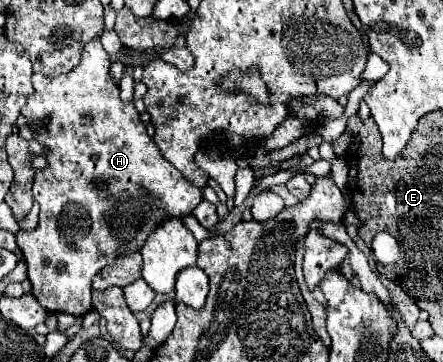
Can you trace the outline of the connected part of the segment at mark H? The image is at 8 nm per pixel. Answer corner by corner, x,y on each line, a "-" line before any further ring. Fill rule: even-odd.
98,39
94,41
88,41
82,49
82,61
78,67
74,67
72,71
64,73
64,75
58,75
54,79
42,75
42,73
34,73
32,75
32,85
34,85
34,93
28,97
28,103
26,107
22,109
22,115
30,121
44,121
46,117
50,117
50,123
48,125
32,125
32,129
38,131
36,139
48,147
48,167
42,169
42,171
36,171
36,177
34,177
34,199
40,203
40,223
34,231
18,231
16,233
16,243
26,259
26,265
28,265
28,279
32,283
32,295
38,299
38,303
46,309
46,311
52,311
52,313
70,313
74,317
78,315
86,315
90,309
92,309
92,277
106,265
110,265
116,257
124,255
126,251
138,251
142,247
142,243
146,241
146,235
150,235
150,231
154,231
154,227
158,227
158,223
162,223
162,219
166,215
174,215
174,217
180,217
180,215
188,215
192,213
192,209
202,201
202,189
190,185
184,175
170,163
162,157
162,153
158,151
158,147
154,145
154,141
148,137
146,133
146,125
140,121
140,115
138,111
134,109
132,103
124,103
120,99
120,91
118,91
118,85
112,81
110,77
110,55
102,49
102,43

